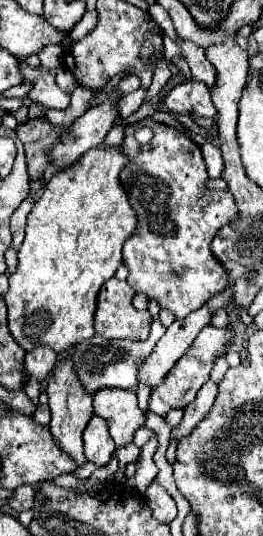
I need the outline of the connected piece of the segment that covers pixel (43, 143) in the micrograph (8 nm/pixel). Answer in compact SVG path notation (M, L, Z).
M29 120L27 124L17 128L17 134L25 146L25 156L27 156L27 168L31 176L31 192L39 192L41 184L39 178L43 176L45 168L49 166L47 162L47 150L55 140L59 138L59 132L65 128L55 128L47 120Z

